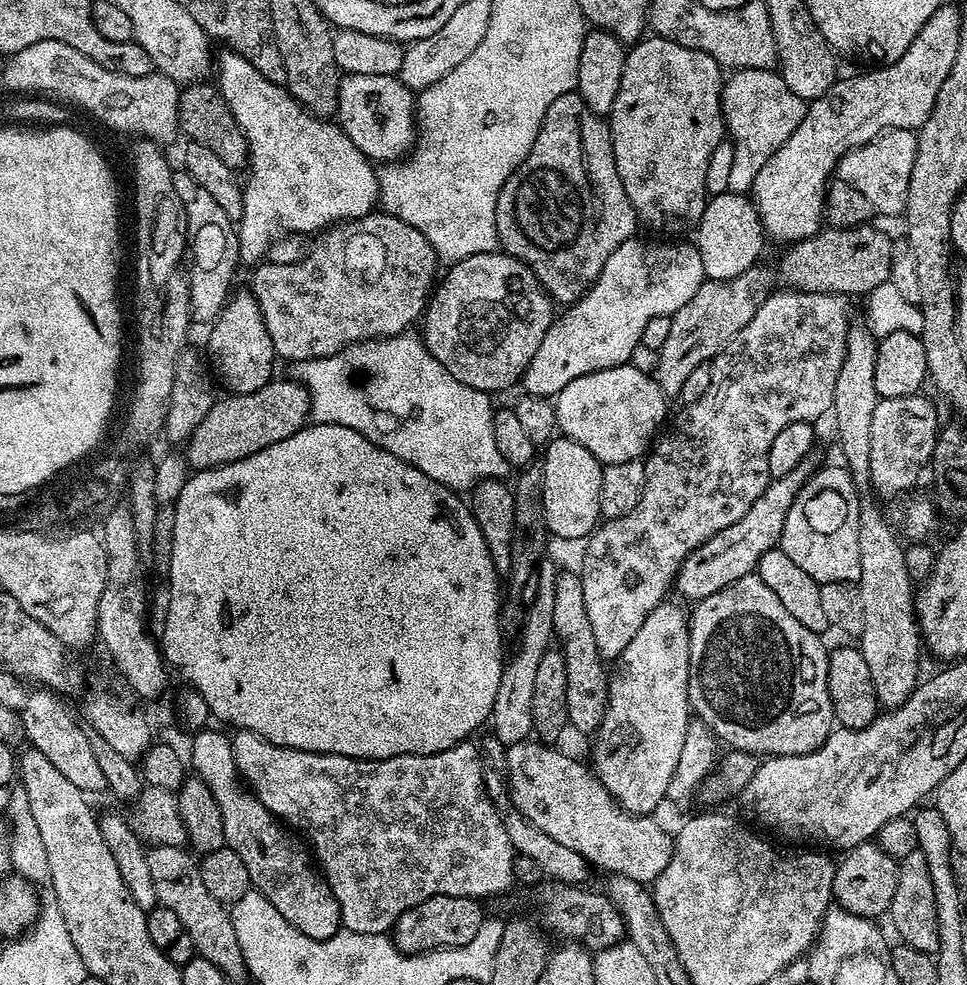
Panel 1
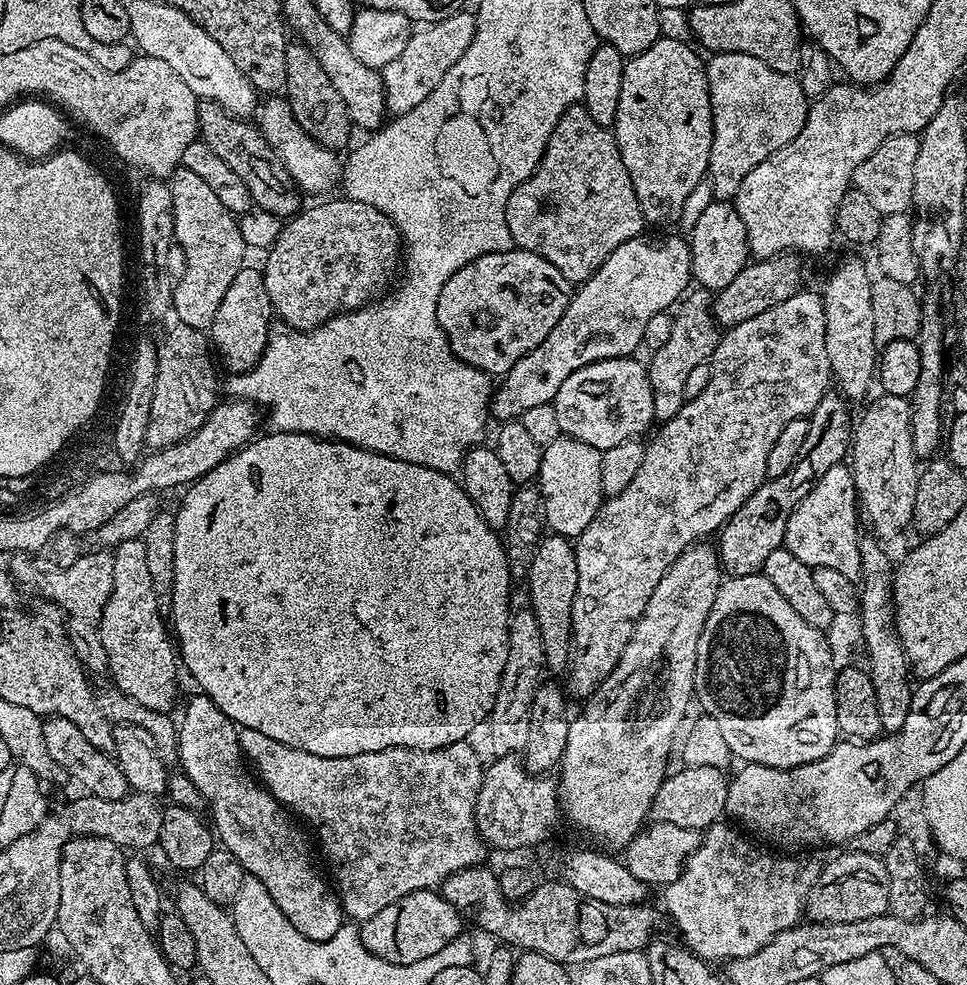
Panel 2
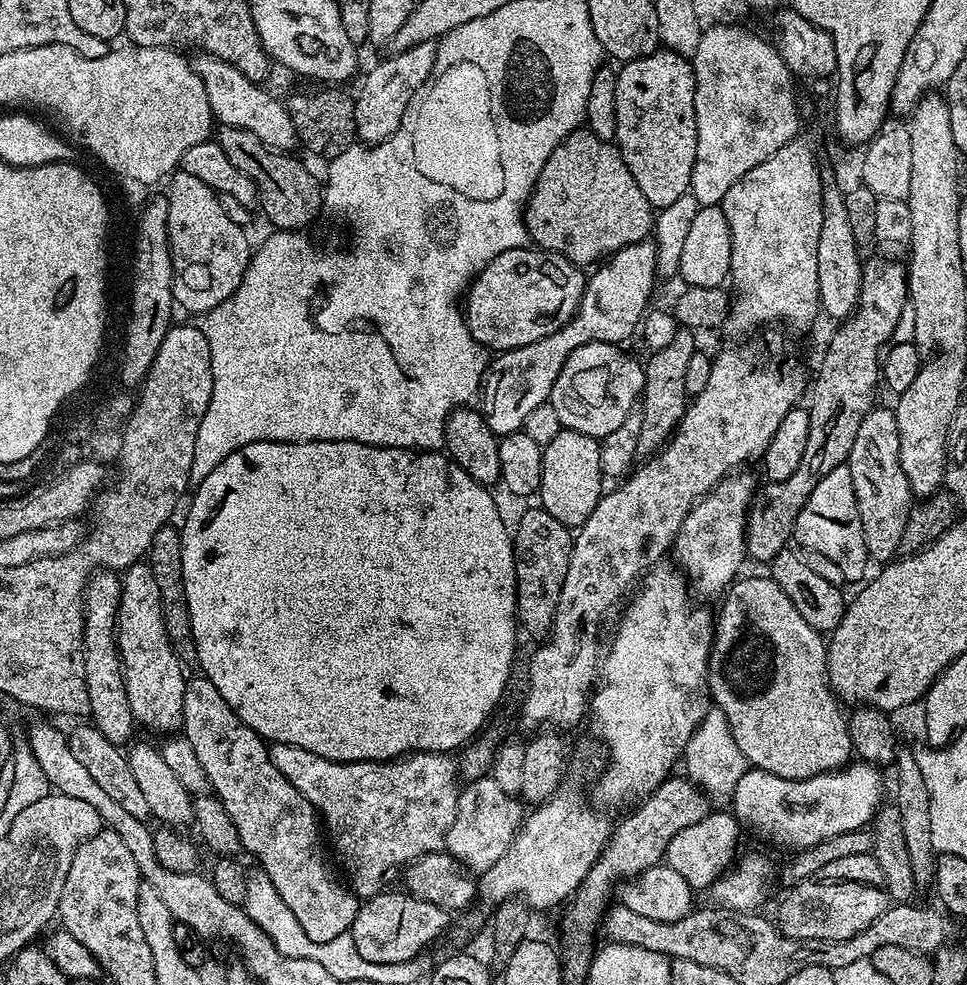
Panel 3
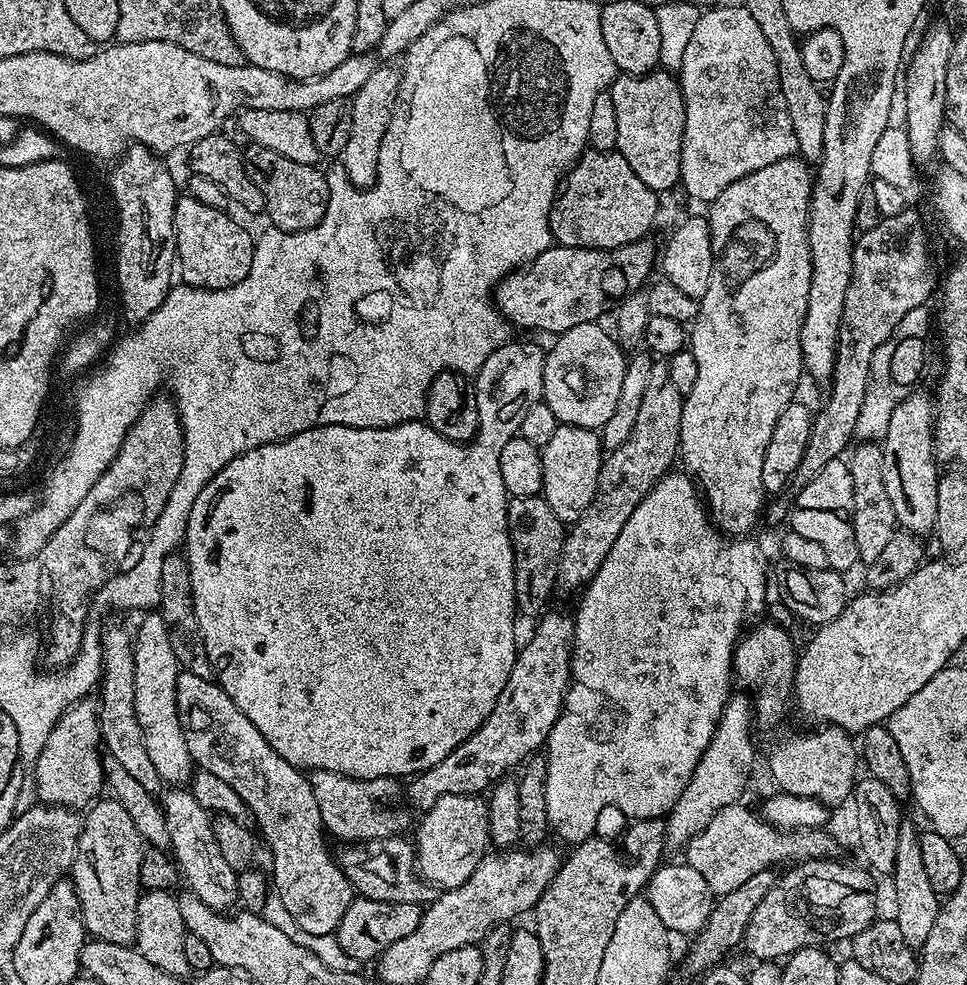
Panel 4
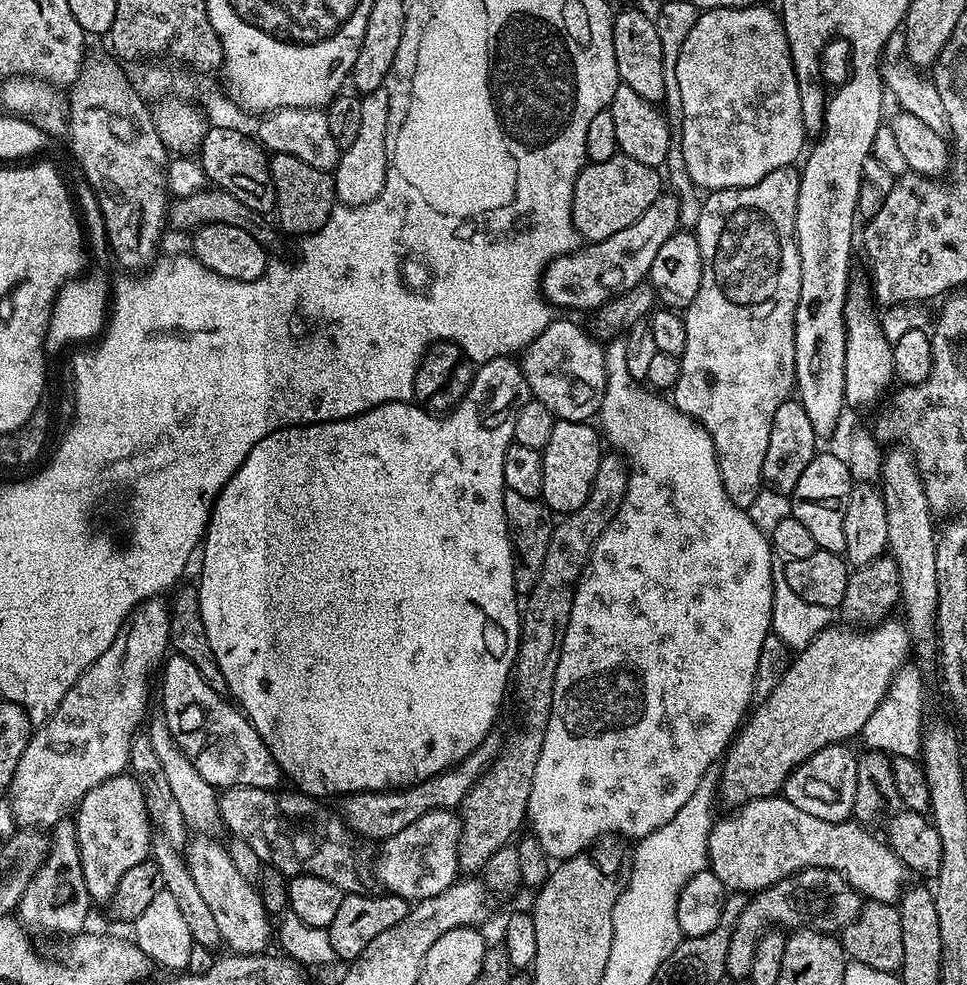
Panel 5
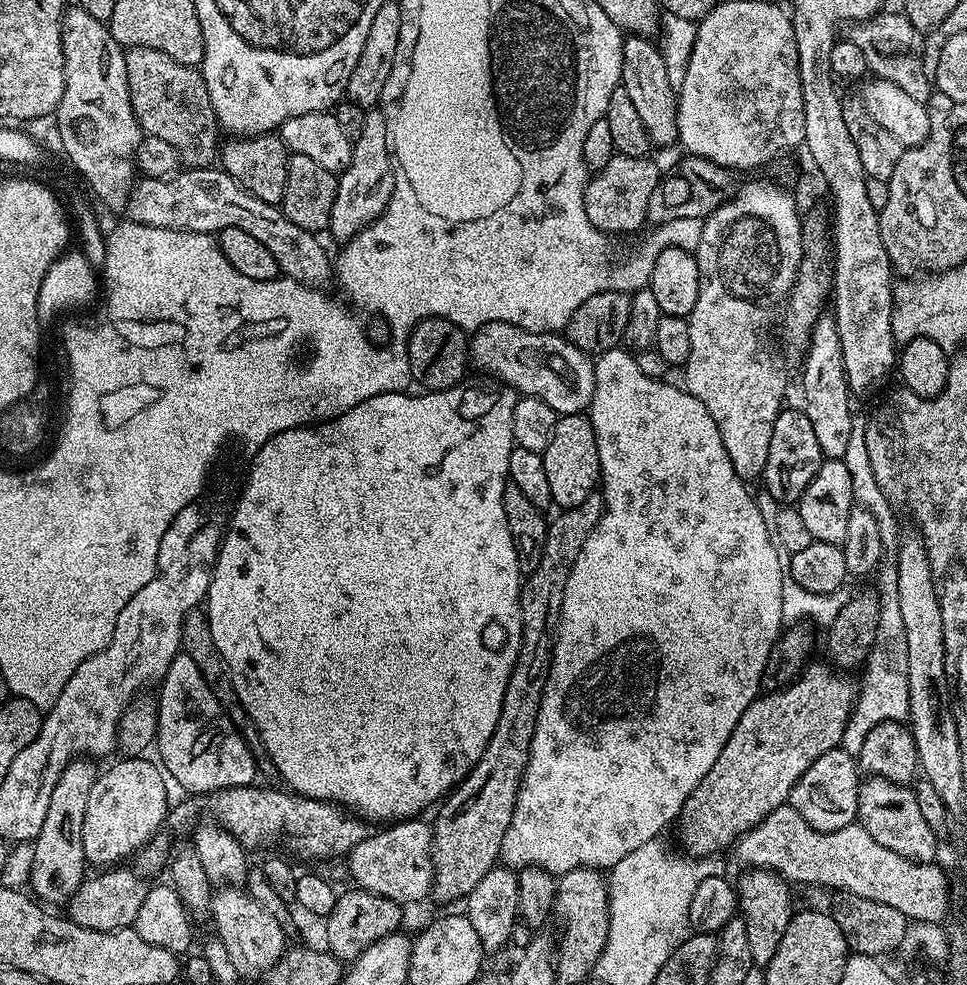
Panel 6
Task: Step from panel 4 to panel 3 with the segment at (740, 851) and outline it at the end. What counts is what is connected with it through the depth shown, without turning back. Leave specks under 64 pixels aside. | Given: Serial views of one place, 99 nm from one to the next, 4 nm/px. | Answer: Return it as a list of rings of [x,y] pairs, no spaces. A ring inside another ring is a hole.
[[[709,811],[708,816],[702,818],[702,822],[694,822],[694,826],[686,826],[686,830],[678,830],[678,834],[670,838],[666,863],[678,874],[682,874],[682,878],[686,878],[693,890],[711,889],[713,882],[729,871],[737,859],[736,847],[740,844],[740,835],[742,829],[731,811]]]

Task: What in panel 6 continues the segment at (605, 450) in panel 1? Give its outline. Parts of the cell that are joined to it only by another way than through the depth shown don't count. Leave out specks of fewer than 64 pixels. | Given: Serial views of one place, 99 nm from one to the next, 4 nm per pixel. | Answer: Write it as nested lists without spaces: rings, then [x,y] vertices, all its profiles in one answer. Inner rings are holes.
[[[490,322],[475,329],[470,336],[470,360],[484,372],[489,372],[499,383],[509,384],[520,396],[537,396],[546,406],[550,406],[560,416],[579,416],[587,413],[592,407],[594,398],[593,357],[587,352],[578,350],[568,341],[567,335],[554,332],[528,332],[506,322]]]

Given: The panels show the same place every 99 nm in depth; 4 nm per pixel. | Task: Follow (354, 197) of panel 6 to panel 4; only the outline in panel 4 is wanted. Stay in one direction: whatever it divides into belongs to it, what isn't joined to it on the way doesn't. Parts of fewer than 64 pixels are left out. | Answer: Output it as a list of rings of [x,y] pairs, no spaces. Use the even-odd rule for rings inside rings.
[[[396,66],[373,67],[370,78],[351,97],[352,125],[350,126],[350,142],[346,142],[342,153],[342,167],[348,171],[350,182],[360,188],[368,188],[376,181],[378,174],[378,156],[382,150],[382,138],[388,129],[392,117],[392,107],[400,89],[401,69]]]

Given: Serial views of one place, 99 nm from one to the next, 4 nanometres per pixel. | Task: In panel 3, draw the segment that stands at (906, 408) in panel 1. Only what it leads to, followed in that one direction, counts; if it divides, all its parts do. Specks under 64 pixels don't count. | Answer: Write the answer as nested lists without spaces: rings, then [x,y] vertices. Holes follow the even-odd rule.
[[[872,407],[866,418],[862,418],[854,446],[850,446],[847,465],[850,482],[854,482],[854,498],[858,502],[866,550],[873,561],[888,562],[900,552],[902,530],[906,530],[906,518],[912,509],[914,497],[910,482],[906,482],[906,474],[902,474],[902,462],[898,458],[896,413],[891,407],[880,407]]]

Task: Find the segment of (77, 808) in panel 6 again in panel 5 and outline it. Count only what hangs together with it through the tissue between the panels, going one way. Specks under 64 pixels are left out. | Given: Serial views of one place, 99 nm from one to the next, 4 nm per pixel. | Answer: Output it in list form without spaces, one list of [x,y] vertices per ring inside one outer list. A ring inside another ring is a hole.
[[[65,818],[50,829],[48,856],[34,878],[30,878],[26,894],[22,894],[18,919],[25,929],[33,933],[57,932],[63,938],[71,938],[85,931],[84,923],[92,907],[94,901],[86,890],[86,878],[82,878],[82,858],[78,850],[76,826],[71,819]]]

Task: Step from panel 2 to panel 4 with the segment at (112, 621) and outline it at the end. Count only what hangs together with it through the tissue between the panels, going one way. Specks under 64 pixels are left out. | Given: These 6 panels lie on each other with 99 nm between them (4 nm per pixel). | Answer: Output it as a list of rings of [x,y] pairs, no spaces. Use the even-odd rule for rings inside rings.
[[[152,610],[134,632],[132,653],[134,654],[134,714],[138,714],[138,726],[142,726],[142,738],[146,738],[146,750],[154,770],[158,770],[161,781],[168,786],[184,786],[191,781],[194,761],[188,753],[186,734],[178,718],[178,678],[181,666],[174,658],[170,647],[170,634],[166,634],[166,622],[162,622],[159,611]]]

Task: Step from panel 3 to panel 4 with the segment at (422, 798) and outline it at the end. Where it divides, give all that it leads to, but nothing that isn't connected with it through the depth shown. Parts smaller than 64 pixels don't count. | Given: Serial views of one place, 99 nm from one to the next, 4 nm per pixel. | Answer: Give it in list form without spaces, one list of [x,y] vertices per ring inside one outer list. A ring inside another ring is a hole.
[[[313,771],[310,776],[314,799],[322,814],[322,822],[329,833],[332,832],[340,842],[363,842],[387,836],[399,836],[408,824],[407,807],[399,808],[396,799],[401,799],[402,784],[399,779],[370,778],[359,780],[337,772]]]

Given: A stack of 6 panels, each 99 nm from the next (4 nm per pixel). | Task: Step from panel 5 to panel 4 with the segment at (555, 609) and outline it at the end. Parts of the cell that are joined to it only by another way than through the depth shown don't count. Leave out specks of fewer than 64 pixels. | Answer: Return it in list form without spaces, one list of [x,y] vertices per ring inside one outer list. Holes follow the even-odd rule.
[[[653,363],[646,391],[642,394],[642,407],[638,409],[638,419],[634,422],[634,430],[630,430],[630,438],[603,457],[594,502],[590,502],[586,514],[582,514],[582,518],[578,518],[567,529],[558,562],[557,593],[579,593],[592,581],[606,554],[610,554],[610,546],[614,546],[618,534],[622,534],[626,518],[634,514],[638,502],[642,502],[649,490],[673,467],[672,459],[677,459],[680,450],[684,398],[685,393],[680,392],[670,378],[667,363]]]

